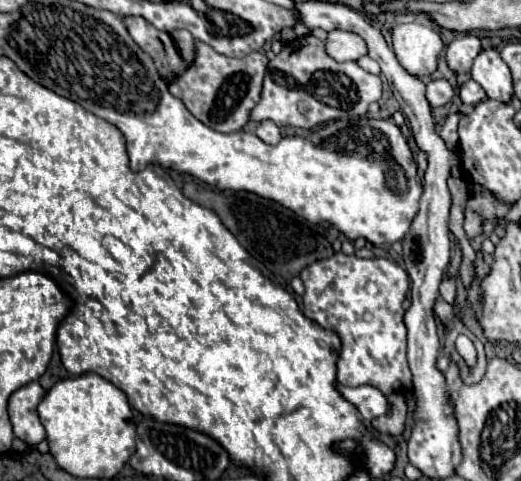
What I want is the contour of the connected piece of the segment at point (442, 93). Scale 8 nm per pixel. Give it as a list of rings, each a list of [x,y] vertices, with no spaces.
[[[430,80],[426,84],[426,100],[432,108],[448,104],[452,96],[454,96],[454,88],[446,80]]]

